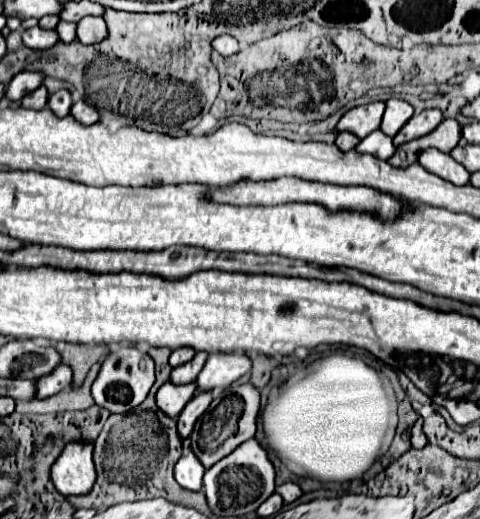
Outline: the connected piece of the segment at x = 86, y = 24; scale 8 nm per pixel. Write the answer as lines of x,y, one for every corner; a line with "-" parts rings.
86,16
78,22
78,40
86,46
90,44
98,44
102,42
102,38
106,38
106,22
104,18
96,18
96,16

